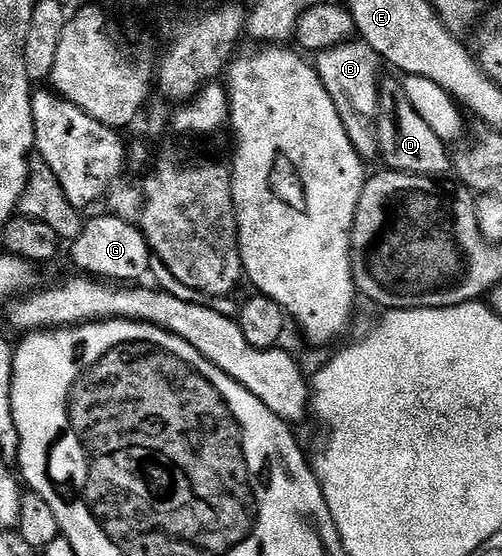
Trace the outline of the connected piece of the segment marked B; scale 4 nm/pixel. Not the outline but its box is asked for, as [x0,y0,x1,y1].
[315,41,383,161]

